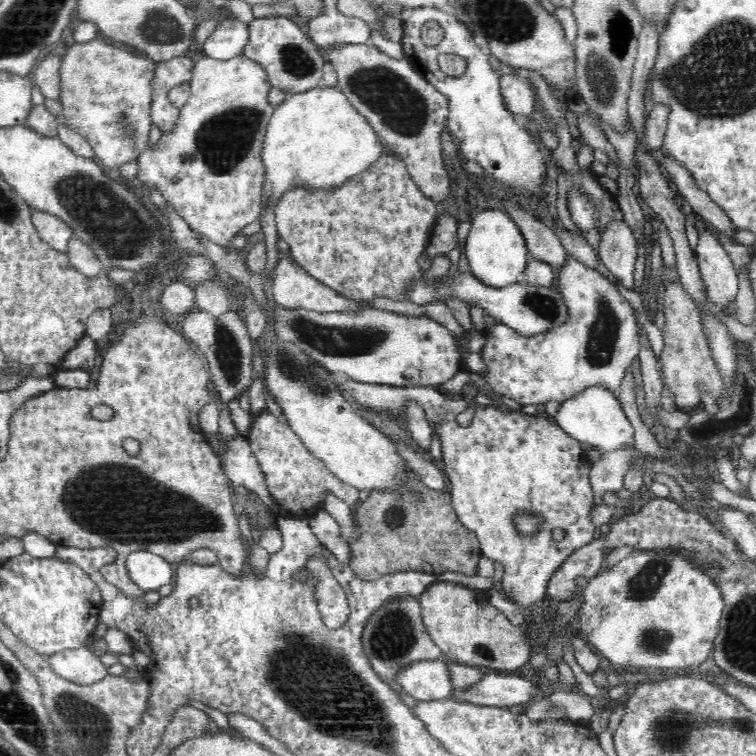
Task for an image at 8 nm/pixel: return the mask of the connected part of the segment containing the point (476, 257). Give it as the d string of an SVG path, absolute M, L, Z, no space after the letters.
M486 209L473 218L471 229L466 237L464 256L468 259L474 277L484 285L500 289L518 283L518 276L526 270L528 252L519 226L508 213L497 209Z

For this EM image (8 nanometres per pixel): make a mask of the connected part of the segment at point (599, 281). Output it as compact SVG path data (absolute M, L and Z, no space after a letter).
M572 256L564 260L560 277L555 288L562 293L562 300L567 305L568 318L566 323L536 335L534 338L523 338L518 332L499 324L494 324L490 330L485 329L486 342L479 354L486 365L484 378L475 377L481 390L491 395L496 402L502 396L512 398L522 405L546 404L560 402L583 392L592 385L602 384L614 394L619 391L624 374L630 369L632 360L639 356L640 336L644 335L635 311L628 300L620 294L617 286L611 284L605 272L592 270Z

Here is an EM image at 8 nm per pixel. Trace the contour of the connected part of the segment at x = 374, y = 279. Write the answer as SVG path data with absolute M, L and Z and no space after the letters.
M388 151L376 162L372 163L364 172L354 175L345 183L342 183L340 187L333 188L333 190L303 190L303 188L294 188L294 190L286 192L280 202L278 202L276 209L277 233L279 234L279 239L284 239L290 246L290 258L298 263L314 279L318 280L319 283L357 302L374 300L374 298L390 298L390 300L396 300L396 302L401 299L404 285L411 278L423 276L423 272L419 269L418 260L423 256L423 252L429 244L431 228L438 219L436 203L418 188L416 181L413 180L413 177L410 176L406 168L406 163L396 154L391 154Z

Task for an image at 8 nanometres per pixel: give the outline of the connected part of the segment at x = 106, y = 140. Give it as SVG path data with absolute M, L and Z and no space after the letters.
M102 40L74 44L61 57L59 69L59 101L66 124L83 136L93 148L93 158L102 162L105 169L120 167L126 162L140 158L148 147L148 134L152 128L152 100L154 97L154 76L158 63L152 62L144 54L130 54L126 50L114 48Z

